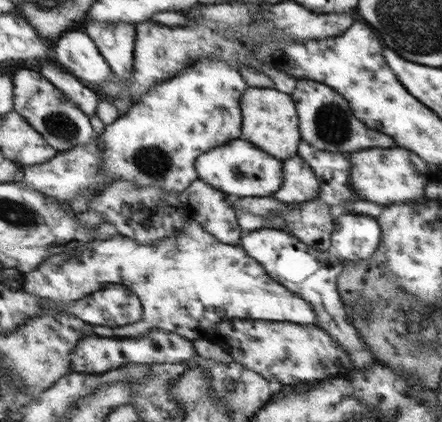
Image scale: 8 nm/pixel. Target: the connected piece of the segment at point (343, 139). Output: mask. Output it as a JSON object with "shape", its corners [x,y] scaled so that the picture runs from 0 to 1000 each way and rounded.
{"shape":[[[699,187],[670,190],[670,204],[658,220],[672,242],[674,270],[681,287],[683,334],[695,334],[722,358],[771,360],[792,367],[812,353],[844,353],[848,348],[898,348],[889,325],[871,315],[839,306],[794,258],[792,239],[776,223],[729,194]]]}

